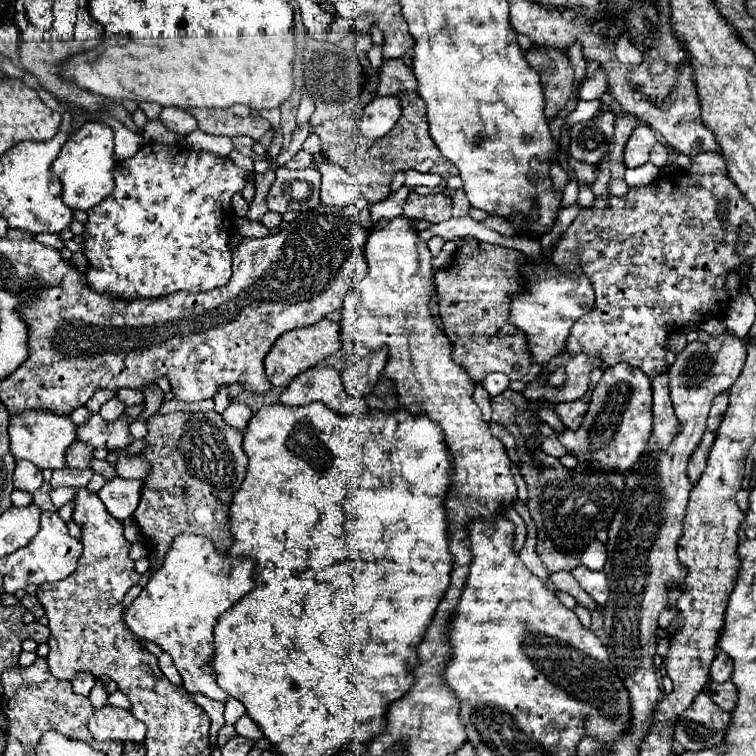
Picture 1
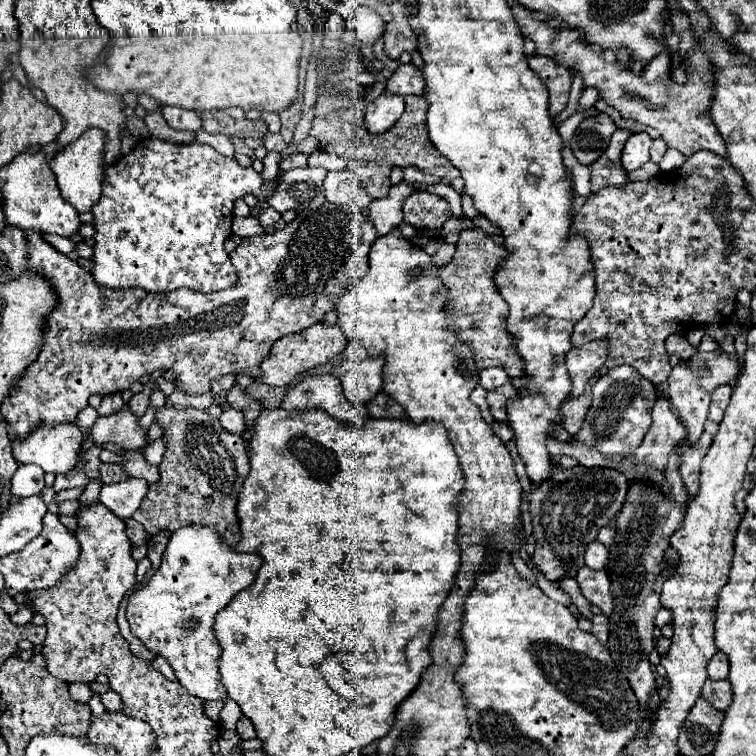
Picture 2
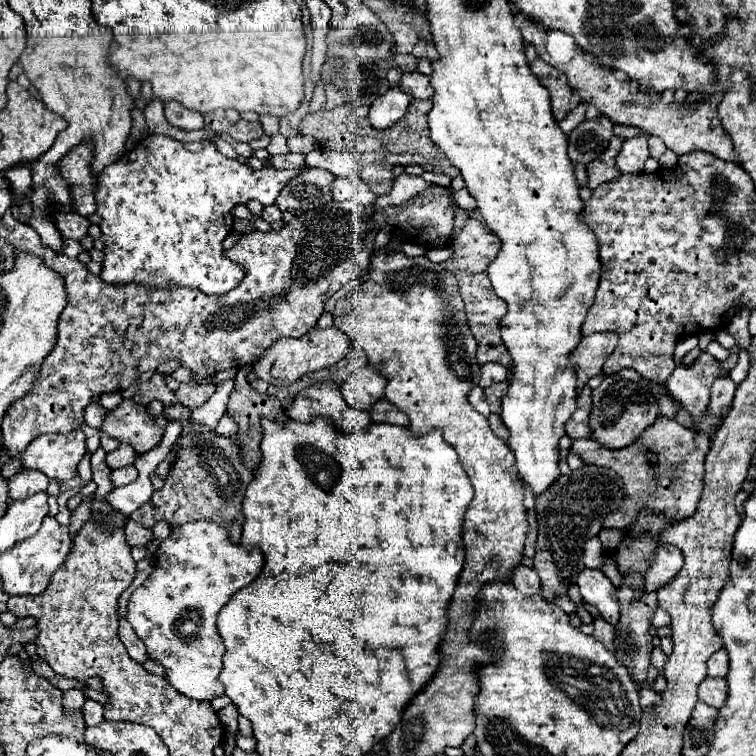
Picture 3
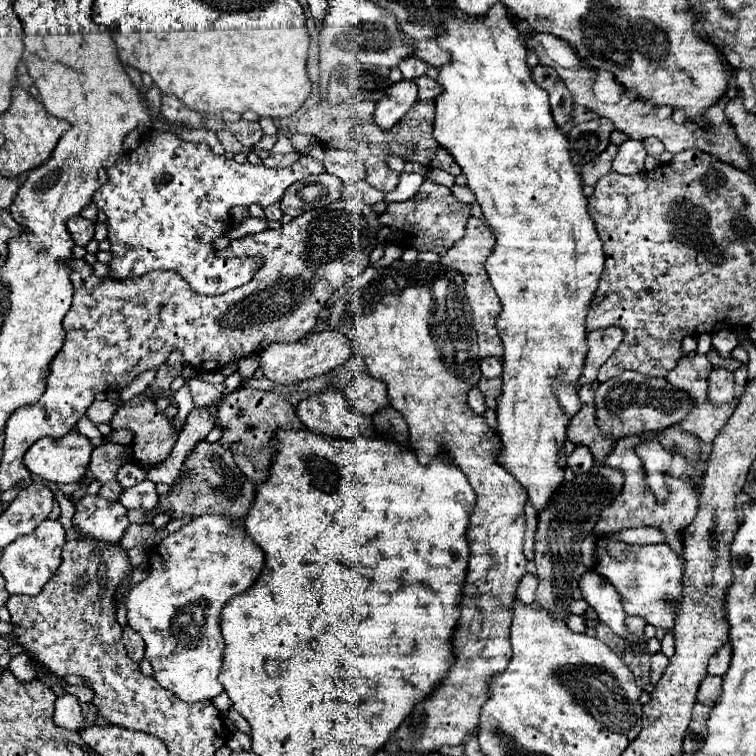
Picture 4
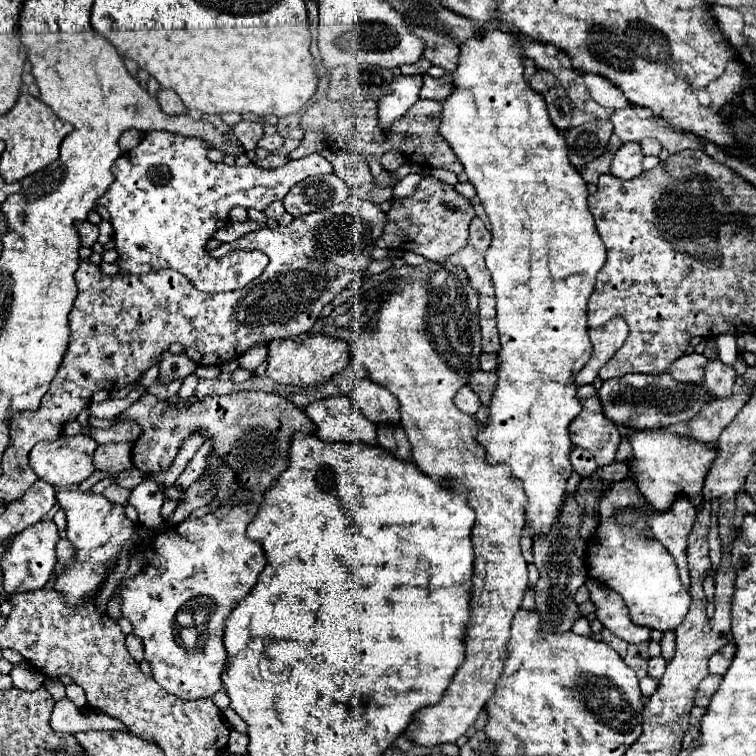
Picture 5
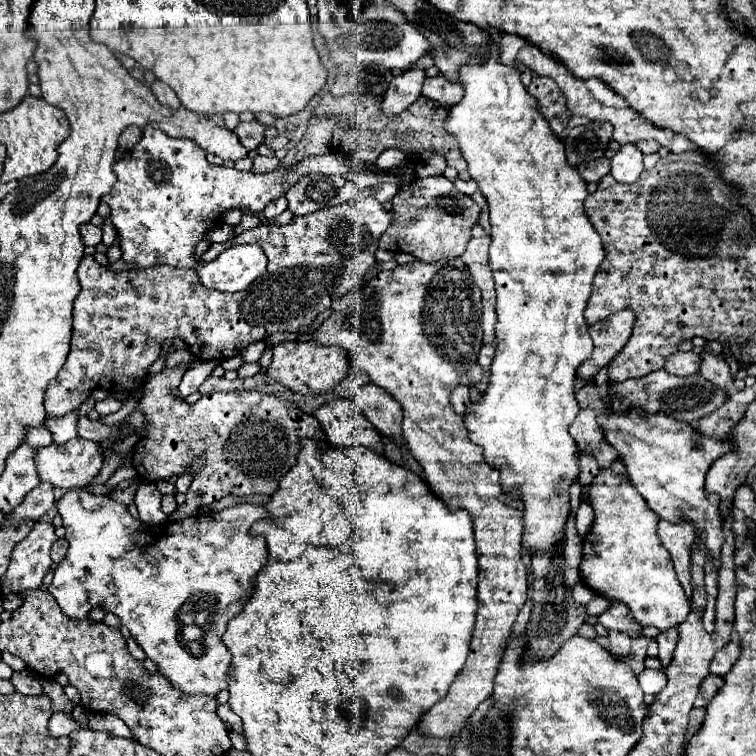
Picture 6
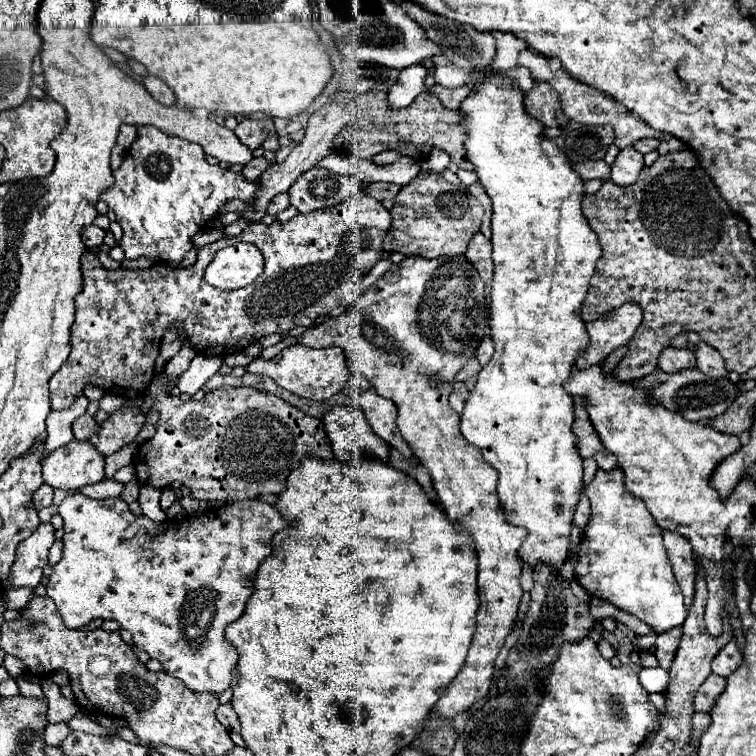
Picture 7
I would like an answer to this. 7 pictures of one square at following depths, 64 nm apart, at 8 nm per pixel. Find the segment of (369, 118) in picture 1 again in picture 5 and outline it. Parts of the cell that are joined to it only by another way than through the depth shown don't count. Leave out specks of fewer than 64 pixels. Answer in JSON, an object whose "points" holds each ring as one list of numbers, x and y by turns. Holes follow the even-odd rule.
{"points":[[422,74,398,76,392,80,390,92,378,104,378,118,384,130,392,126,392,122,398,120,418,100,420,84,422,84]]}

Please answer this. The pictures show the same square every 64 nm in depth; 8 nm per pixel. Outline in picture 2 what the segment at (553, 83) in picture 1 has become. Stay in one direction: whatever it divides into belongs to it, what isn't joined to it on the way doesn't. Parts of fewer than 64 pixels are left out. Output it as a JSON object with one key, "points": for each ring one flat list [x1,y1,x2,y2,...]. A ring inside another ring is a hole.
{"points":[[530,56,528,64,542,78,542,82,546,84,546,88,550,92,550,116,558,116,568,104,572,72,558,64,554,64,552,70,548,70,546,60,536,60,536,56]]}

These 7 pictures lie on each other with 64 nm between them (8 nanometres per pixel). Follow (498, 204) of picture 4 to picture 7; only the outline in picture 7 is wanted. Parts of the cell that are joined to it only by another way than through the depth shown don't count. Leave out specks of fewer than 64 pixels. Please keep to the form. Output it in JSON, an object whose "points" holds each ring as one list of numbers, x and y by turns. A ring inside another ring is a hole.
{"points":[[486,72,474,78,482,78,484,82,480,84,480,88,470,94,464,102,460,112,466,116,464,118,464,128,466,128,466,152,468,152,468,160,476,166,476,174,478,174,478,182,486,188,488,196,492,198,494,204,494,214,492,214,492,258,494,258,494,278,492,278,492,286,490,286,490,330,492,330,492,342,494,342,494,356,490,360,488,366,484,366,478,374,478,382,470,392,470,398,466,402,466,408,462,412,462,436,466,438,468,444,480,448,484,460,498,472,498,498,500,498,500,506,506,514,506,520,512,526,522,526,528,530,528,536,524,538,518,558,528,564,530,568,540,566,540,564,548,564,552,568,562,568,562,564,566,562,566,554,568,554,568,542,570,542,570,530,574,524,574,510,576,504,580,500,582,494,582,458,576,452,576,436,572,434,572,422,574,422,574,400,572,396,564,390,564,382,570,378,570,370,578,358,578,354,588,346,588,334,584,328,584,322,580,320,580,308,582,302,586,298,588,292,588,284,590,278,594,274,594,266,596,260,602,256,602,248,598,244,596,234,592,232,592,228,588,226,586,218,582,216,580,204,584,198,584,182,580,180,580,176,572,170,570,162,566,160,566,156,560,152,560,148,554,142,544,140,544,126,540,126,538,120,534,120,532,116,528,116,526,108,524,108,524,96,520,90,512,88,512,80]]}

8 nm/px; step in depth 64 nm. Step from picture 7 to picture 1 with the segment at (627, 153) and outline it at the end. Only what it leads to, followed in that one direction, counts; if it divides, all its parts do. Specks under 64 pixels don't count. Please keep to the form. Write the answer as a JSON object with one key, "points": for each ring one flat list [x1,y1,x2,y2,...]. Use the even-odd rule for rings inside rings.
{"points":[[638,124,638,128,632,132,632,136,624,148,626,168,638,168,638,166,646,164,654,142,656,142,656,138,654,138,654,132,650,130,650,126]]}

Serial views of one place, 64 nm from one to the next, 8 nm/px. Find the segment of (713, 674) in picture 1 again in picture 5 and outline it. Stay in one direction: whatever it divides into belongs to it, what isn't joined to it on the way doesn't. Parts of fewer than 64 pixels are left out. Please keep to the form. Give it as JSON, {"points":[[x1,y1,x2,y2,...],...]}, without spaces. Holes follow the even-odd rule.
{"points":[[734,642,726,644,720,652,716,652,716,656,710,658,710,672,712,672,712,674,720,674,720,676,726,674,726,670,728,670,730,664,732,664,734,654,736,654,736,646,734,646]]}

